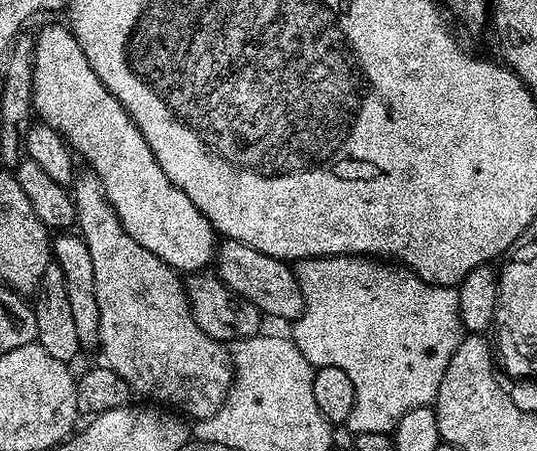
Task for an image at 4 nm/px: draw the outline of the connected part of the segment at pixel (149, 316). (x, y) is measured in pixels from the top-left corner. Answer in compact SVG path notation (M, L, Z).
M84 171L81 177L79 174L75 178L70 192L72 202L76 205L76 225L78 226L78 232L83 237L86 247L90 247L90 260L94 262L94 295L98 295L98 335L100 336L98 349L99 352L104 352L103 364L107 368L113 369L118 375L122 375L122 379L126 379L129 390L133 394L141 393L144 396L141 398L147 399L149 402L159 403L164 407L171 407L173 410L179 411L184 415L189 413L192 419L214 415L214 411L218 411L218 407L222 407L222 403L228 398L228 392L232 389L232 379L234 376L232 359L229 350L221 342L210 339L210 335L206 335L206 331L202 331L202 327L198 327L198 323L194 323L194 315L188 302L188 291L181 274L177 270L169 267L162 259L158 259L158 255L154 255L154 251L146 251L146 247L142 247L142 243L130 239L126 227L122 227L122 223L118 219L114 207L106 199L104 184L96 178L95 173Z

